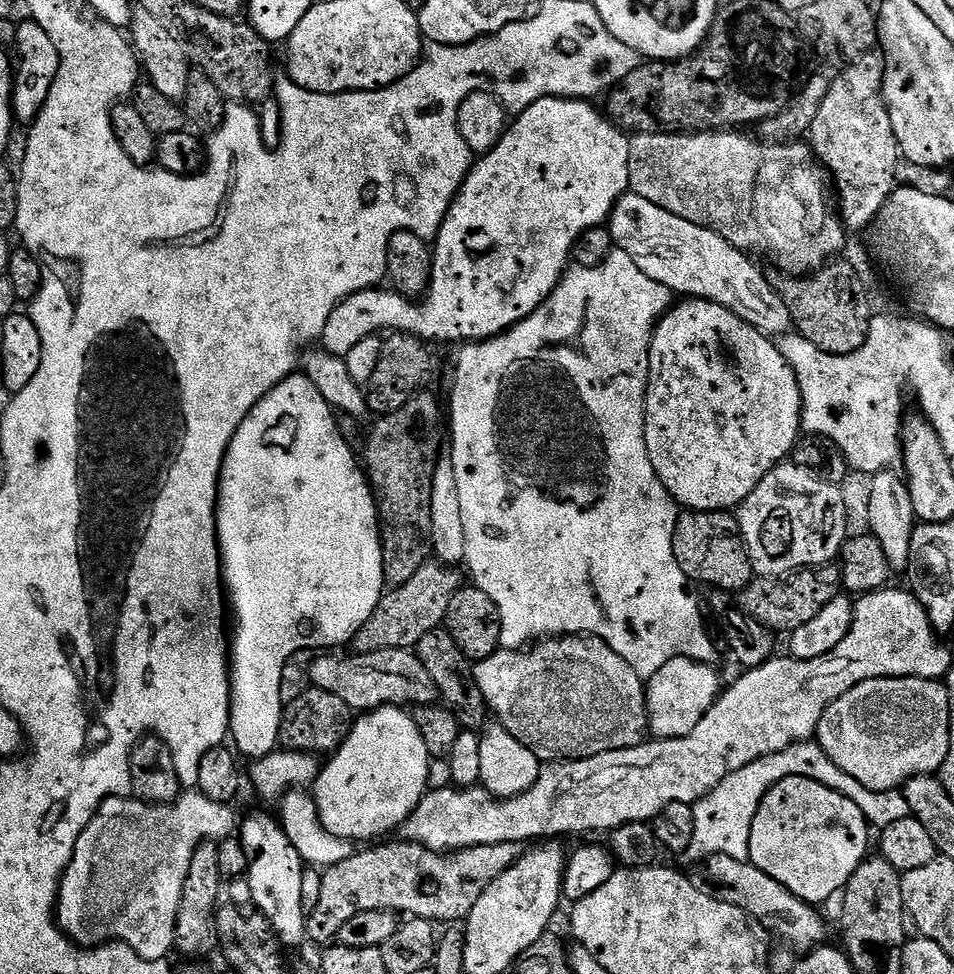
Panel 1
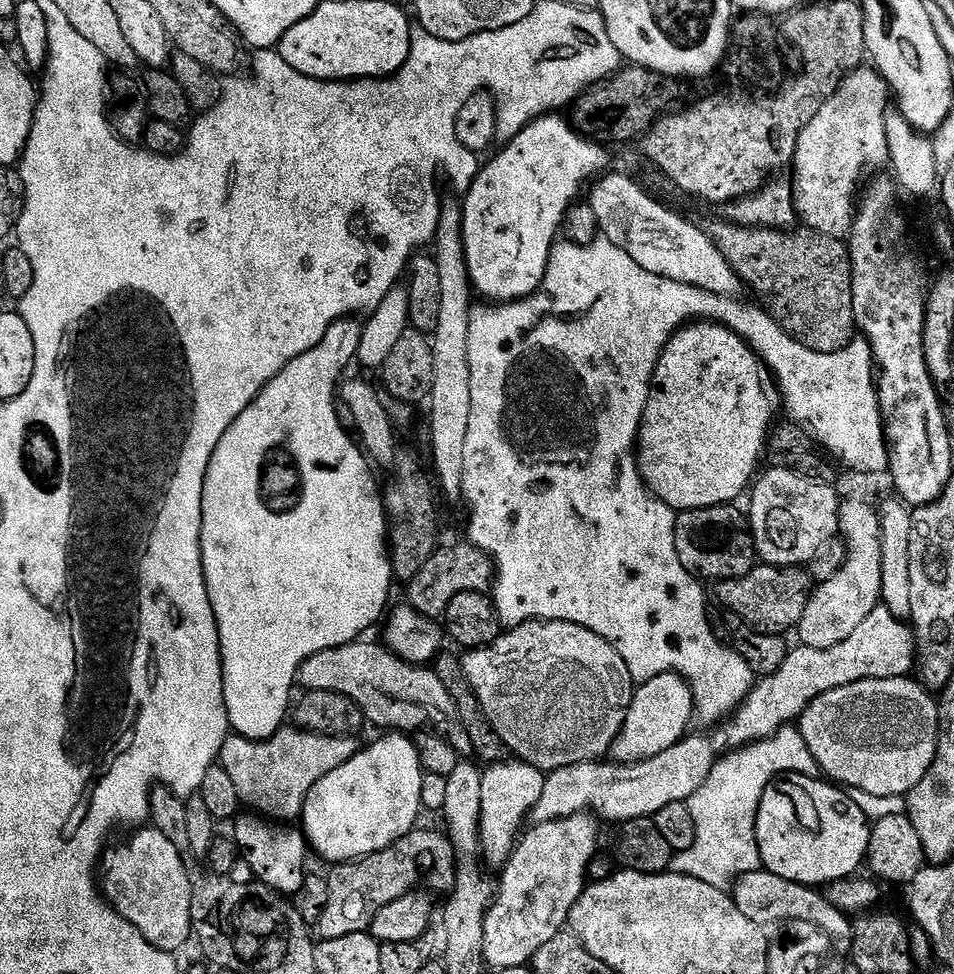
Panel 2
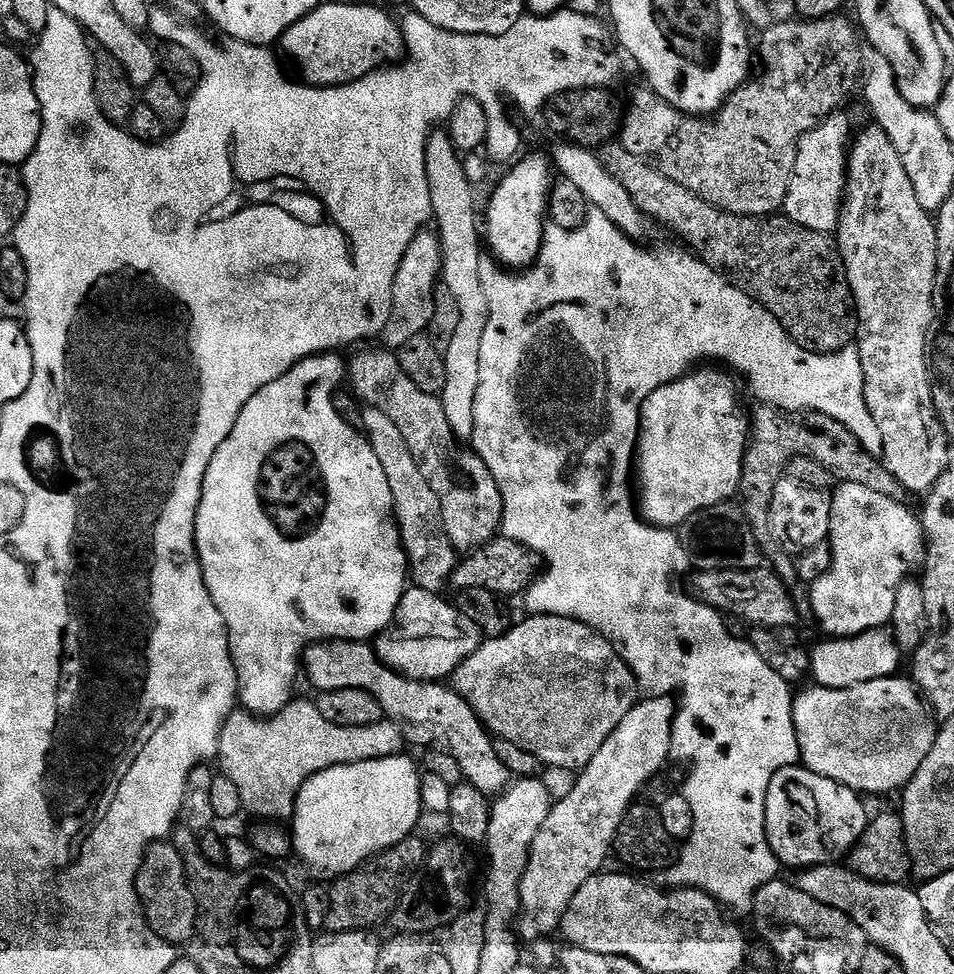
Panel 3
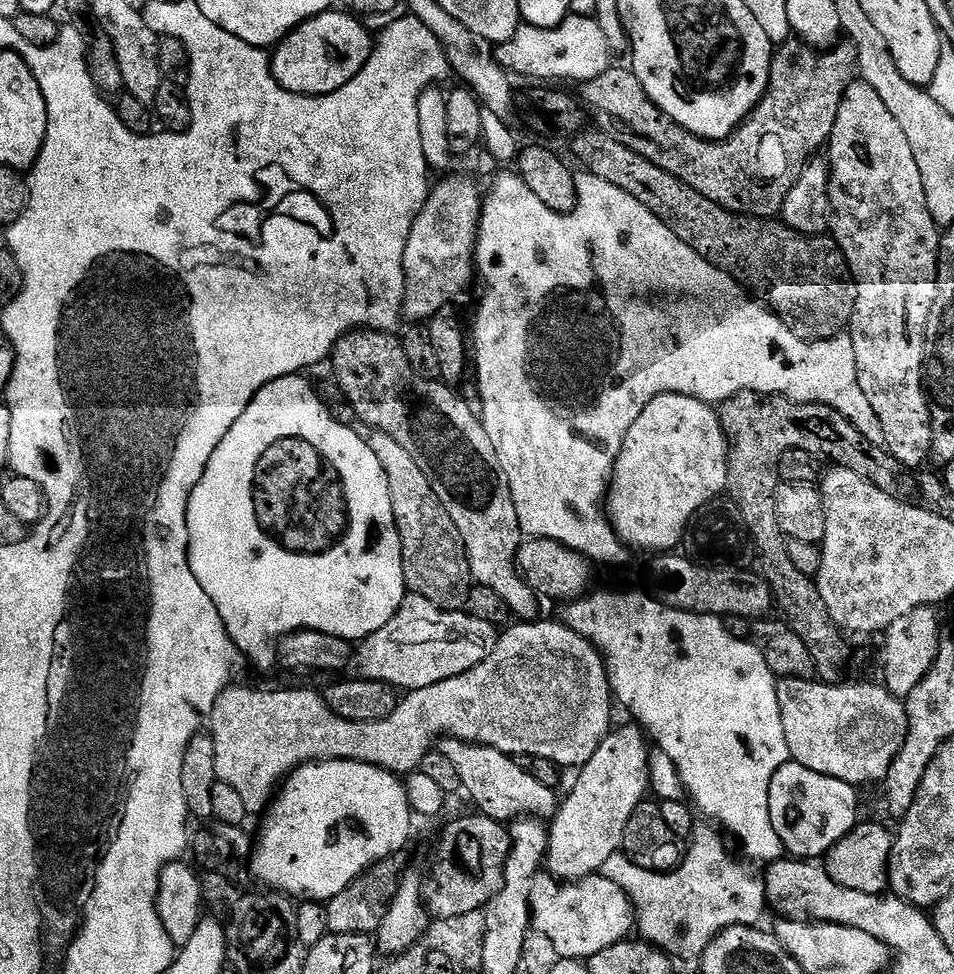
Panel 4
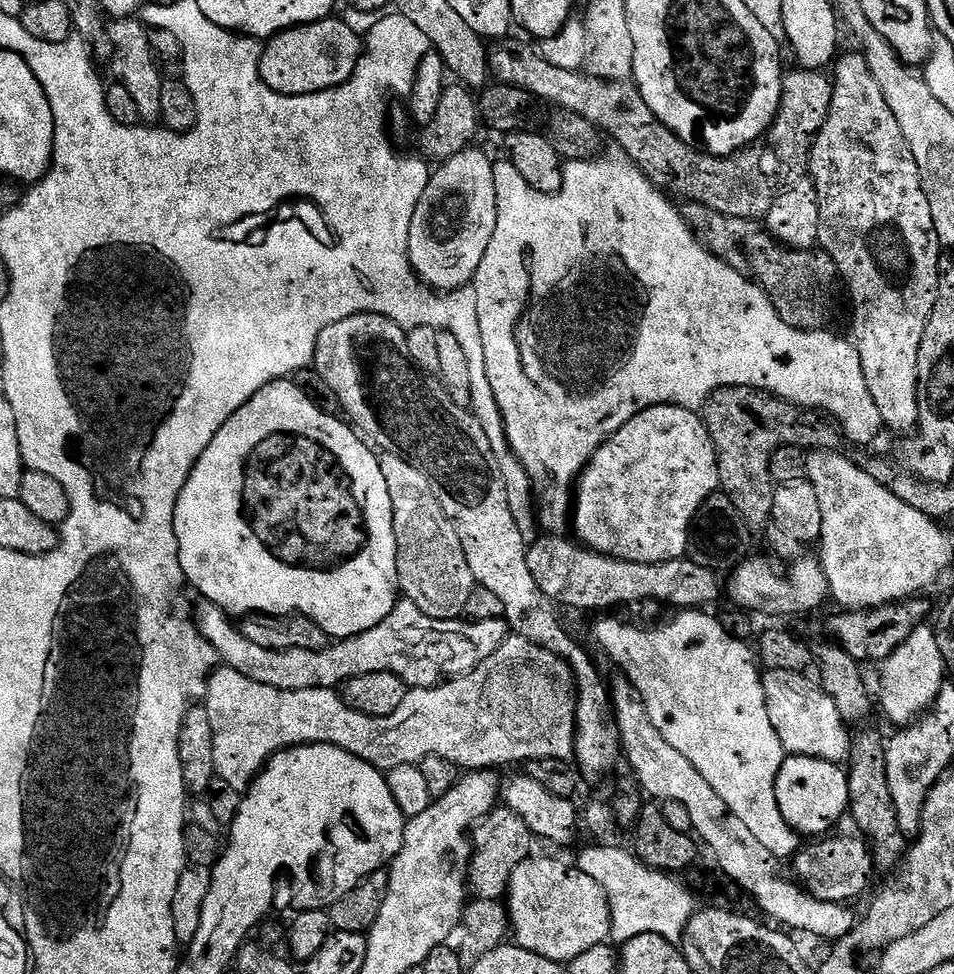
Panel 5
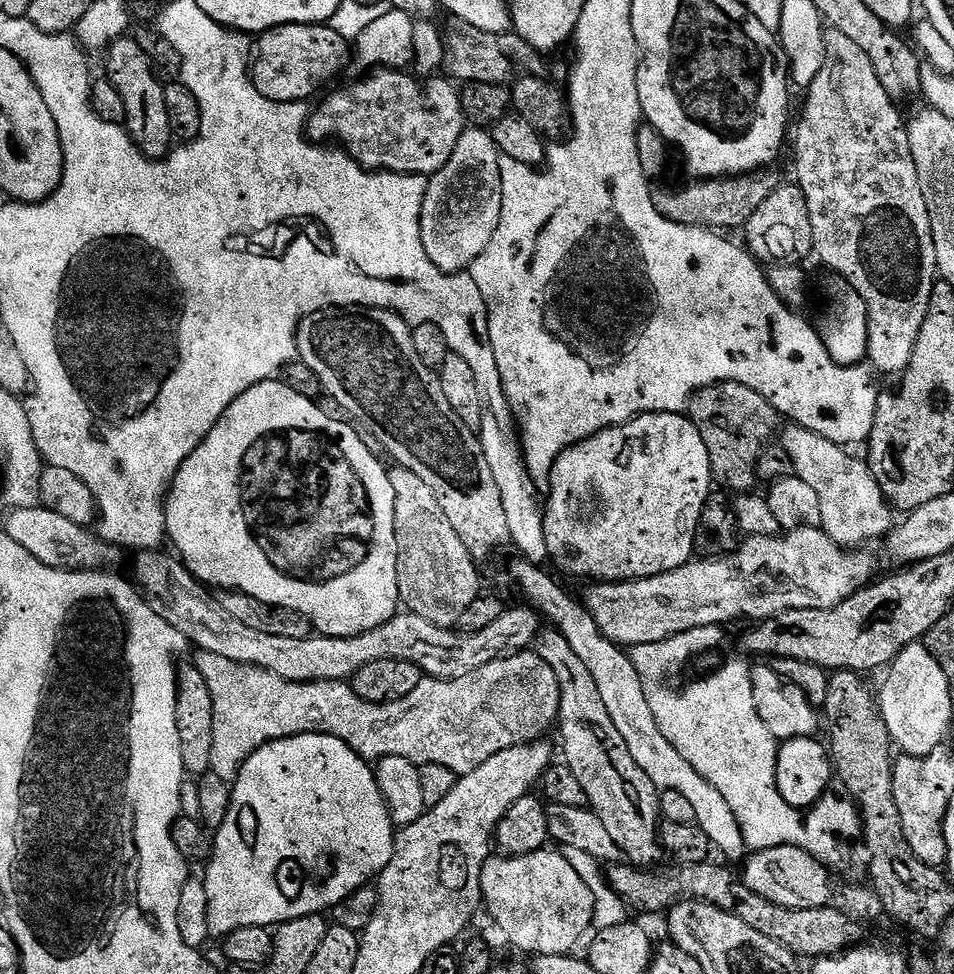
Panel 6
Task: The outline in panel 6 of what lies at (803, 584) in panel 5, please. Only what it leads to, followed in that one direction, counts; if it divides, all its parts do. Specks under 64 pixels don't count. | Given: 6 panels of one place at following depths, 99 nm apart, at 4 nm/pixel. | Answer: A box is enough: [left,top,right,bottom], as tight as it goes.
[582,527,877,649]

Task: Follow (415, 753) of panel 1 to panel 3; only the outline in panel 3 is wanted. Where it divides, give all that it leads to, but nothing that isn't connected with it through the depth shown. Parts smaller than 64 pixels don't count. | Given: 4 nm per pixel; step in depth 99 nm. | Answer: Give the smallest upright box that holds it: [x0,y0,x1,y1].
[290,754,422,878]

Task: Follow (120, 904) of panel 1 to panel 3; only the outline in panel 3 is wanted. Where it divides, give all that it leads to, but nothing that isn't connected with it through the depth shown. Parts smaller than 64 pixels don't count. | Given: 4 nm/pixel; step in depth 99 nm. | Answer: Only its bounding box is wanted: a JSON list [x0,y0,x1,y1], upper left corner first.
[136,842,198,946]

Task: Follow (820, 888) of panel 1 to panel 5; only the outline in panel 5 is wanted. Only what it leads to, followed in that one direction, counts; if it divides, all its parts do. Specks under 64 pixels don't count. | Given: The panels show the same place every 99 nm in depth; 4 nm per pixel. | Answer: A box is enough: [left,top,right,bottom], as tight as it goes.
[776,755,849,838]

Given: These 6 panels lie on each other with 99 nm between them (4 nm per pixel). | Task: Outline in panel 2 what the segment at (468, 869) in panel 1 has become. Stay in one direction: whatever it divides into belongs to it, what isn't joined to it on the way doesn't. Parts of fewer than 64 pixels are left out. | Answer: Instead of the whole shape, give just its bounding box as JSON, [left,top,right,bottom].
[320,826,458,940]

